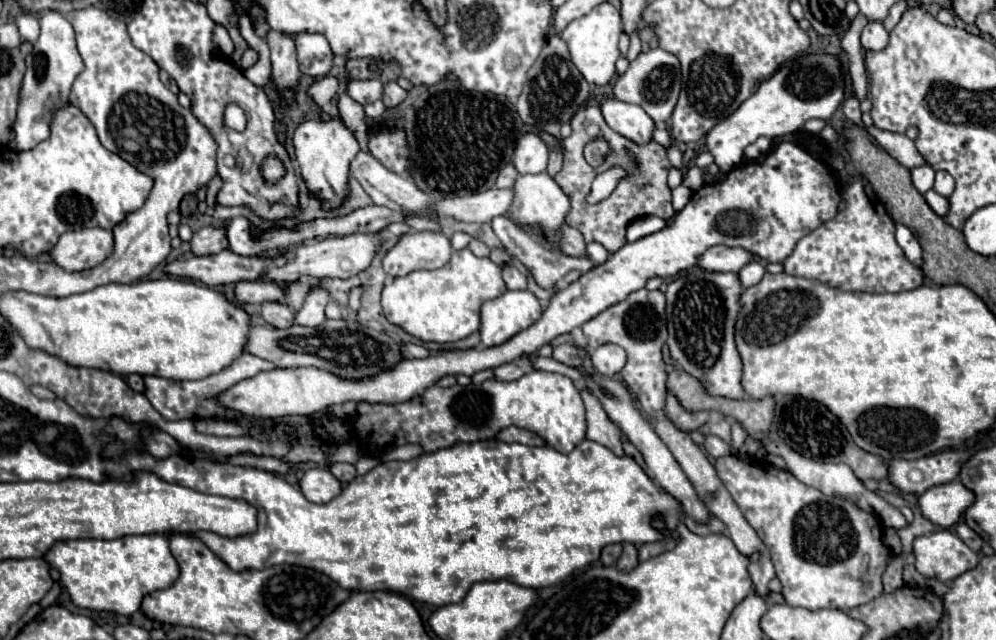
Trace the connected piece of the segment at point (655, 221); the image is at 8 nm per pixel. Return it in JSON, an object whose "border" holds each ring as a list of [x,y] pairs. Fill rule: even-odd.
{"border":[[[645,216],[645,218],[639,218],[639,220],[635,220],[635,222],[631,222],[627,226],[625,238],[627,238],[627,242],[635,242],[635,240],[639,240],[643,236],[649,236],[649,234],[661,230],[661,228],[665,228],[665,220],[663,218]]]}

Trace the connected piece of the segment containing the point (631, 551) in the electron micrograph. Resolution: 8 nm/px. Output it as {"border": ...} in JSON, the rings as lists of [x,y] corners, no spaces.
{"border":[[[623,544],[623,554],[621,554],[621,558],[617,560],[617,568],[619,570],[631,570],[633,566],[637,566],[637,548],[633,546],[633,544]]]}

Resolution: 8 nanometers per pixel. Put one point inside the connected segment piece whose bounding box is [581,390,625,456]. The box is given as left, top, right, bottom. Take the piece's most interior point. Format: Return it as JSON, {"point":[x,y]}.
{"point":[599,429]}

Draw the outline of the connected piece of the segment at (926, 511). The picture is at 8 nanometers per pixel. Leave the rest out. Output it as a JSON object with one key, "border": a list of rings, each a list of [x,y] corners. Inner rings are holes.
{"border":[[[959,480],[933,486],[919,494],[919,510],[923,518],[941,528],[955,526],[969,502],[973,502],[973,494],[969,494],[969,490],[965,490]]]}

